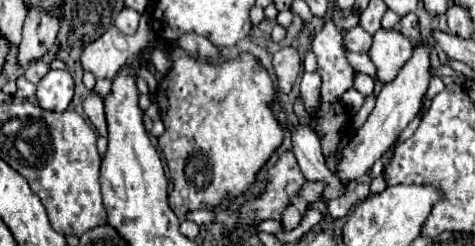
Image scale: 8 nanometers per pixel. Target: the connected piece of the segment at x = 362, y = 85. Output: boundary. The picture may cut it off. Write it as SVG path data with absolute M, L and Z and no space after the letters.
M356 73L354 87L366 97L366 95L372 95L372 91L374 91L374 81L372 81L372 77L368 77L368 75L364 75L364 73Z

